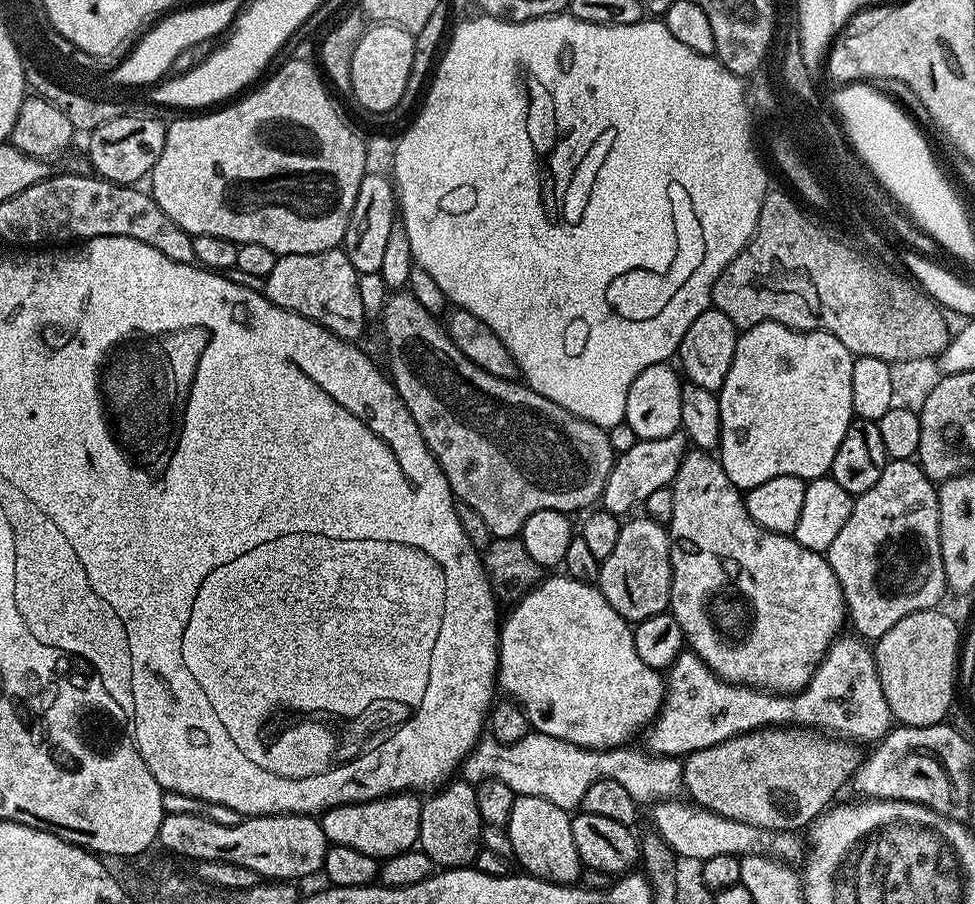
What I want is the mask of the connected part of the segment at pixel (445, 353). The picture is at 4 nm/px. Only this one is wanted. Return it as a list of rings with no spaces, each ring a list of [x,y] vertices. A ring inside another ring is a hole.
[[[396,290],[391,295],[392,297],[384,304],[384,344],[388,347],[389,360],[387,371],[390,373],[390,379],[395,384],[402,402],[410,410],[414,422],[418,422],[418,430],[422,430],[422,436],[426,438],[428,449],[436,455],[440,469],[444,471],[444,477],[450,482],[452,495],[456,497],[457,501],[461,505],[468,505],[477,511],[488,525],[493,537],[496,538],[519,537],[520,532],[524,529],[526,518],[530,518],[530,514],[538,514],[538,510],[558,510],[565,514],[573,514],[572,512],[578,511],[579,508],[591,509],[595,505],[592,503],[595,500],[597,503],[603,497],[604,488],[611,478],[612,467],[616,465],[618,459],[618,453],[612,448],[609,433],[589,420],[583,420],[570,414],[570,410],[550,402],[550,398],[538,394],[533,388],[529,388],[523,383],[500,380],[494,374],[486,374],[486,370],[482,370],[474,362],[470,362],[470,358],[466,358],[466,354],[462,354],[462,350],[458,350],[458,346],[454,346],[445,325],[443,323],[440,325],[441,321],[428,313],[426,307],[422,306],[408,290]]]

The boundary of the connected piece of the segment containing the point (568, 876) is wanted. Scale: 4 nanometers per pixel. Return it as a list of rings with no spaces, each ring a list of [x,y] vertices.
[[[517,796],[510,822],[506,829],[506,840],[512,843],[512,852],[523,871],[539,880],[549,880],[552,884],[572,886],[577,882],[582,865],[580,855],[574,846],[572,816],[565,809],[554,806],[545,799],[530,799]]]

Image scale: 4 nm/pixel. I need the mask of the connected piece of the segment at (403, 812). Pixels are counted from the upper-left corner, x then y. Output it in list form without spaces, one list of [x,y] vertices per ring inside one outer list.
[[[397,794],[371,804],[354,804],[331,809],[319,817],[326,838],[333,845],[353,848],[378,862],[413,851],[420,842],[421,801],[412,794]]]

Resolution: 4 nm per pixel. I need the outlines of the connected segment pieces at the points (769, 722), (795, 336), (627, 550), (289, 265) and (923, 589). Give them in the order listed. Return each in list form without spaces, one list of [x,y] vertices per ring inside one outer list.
[[[855,639],[852,642],[840,640],[833,644],[823,663],[816,669],[808,687],[803,692],[797,693],[795,698],[777,697],[728,685],[717,679],[690,650],[681,652],[666,676],[666,711],[654,724],[655,751],[662,756],[684,758],[690,752],[709,748],[718,742],[730,739],[731,736],[741,736],[743,732],[751,732],[765,726],[815,726],[820,730],[831,730],[837,737],[847,738],[852,742],[883,740],[893,727],[894,721],[882,694],[873,649],[863,639]]]
[[[766,323],[737,335],[734,362],[730,362],[730,374],[718,393],[722,414],[718,459],[733,486],[747,490],[779,476],[797,476],[807,482],[831,473],[834,454],[854,419],[850,394],[853,359],[838,338],[823,330],[805,332]]]
[[[647,518],[632,520],[623,525],[618,534],[614,554],[600,565],[600,592],[629,622],[641,622],[667,613],[672,599],[672,563],[668,533]]]
[[[331,248],[318,254],[290,254],[274,262],[274,270],[263,281],[263,295],[271,304],[313,320],[321,328],[328,328],[341,340],[356,342],[364,332],[364,296],[360,293],[361,273],[354,270],[350,258],[340,248]]]
[[[889,460],[878,482],[874,482],[870,490],[855,497],[846,526],[842,526],[838,538],[834,538],[828,548],[826,559],[844,590],[851,627],[853,624],[865,641],[880,640],[882,634],[886,634],[886,630],[894,626],[894,622],[902,622],[902,618],[910,614],[935,609],[939,605],[936,603],[943,598],[944,592],[946,593],[940,549],[937,491],[937,485],[919,463],[912,460]]]

